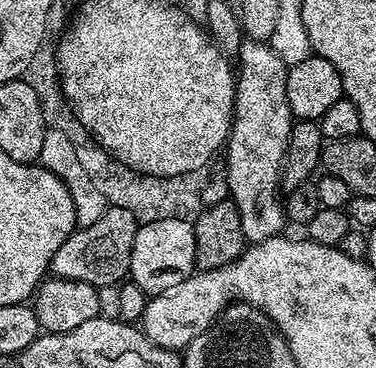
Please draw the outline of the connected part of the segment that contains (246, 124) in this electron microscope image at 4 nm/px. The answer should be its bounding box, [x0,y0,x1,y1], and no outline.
[225,40,293,244]

